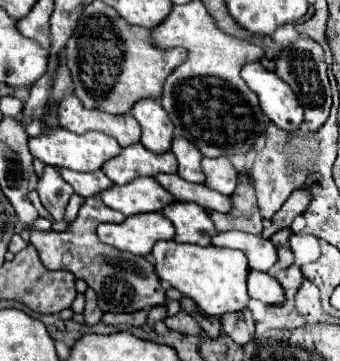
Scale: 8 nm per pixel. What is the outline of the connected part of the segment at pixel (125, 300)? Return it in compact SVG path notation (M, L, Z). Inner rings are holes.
M100 197L86 199L78 211L78 217L68 225L64 232L33 230L30 235L30 243L38 249L38 255L46 269L66 269L76 279L84 279L88 287L92 287L102 299L102 311L112 313L134 313L140 309L152 309L156 305L166 303L166 291L160 285L160 279L156 275L154 285L154 267L144 259L136 257L132 253L124 253L116 247L108 247L100 243L96 235L98 223L122 223L126 215L120 211L114 211L102 203ZM140 263L140 269L138 269Z

